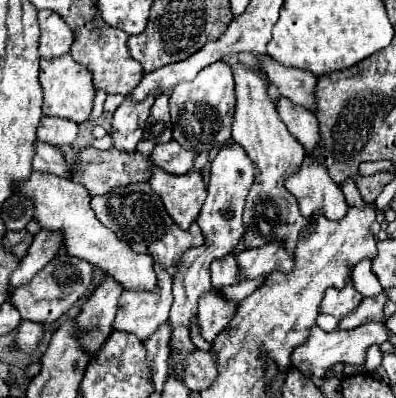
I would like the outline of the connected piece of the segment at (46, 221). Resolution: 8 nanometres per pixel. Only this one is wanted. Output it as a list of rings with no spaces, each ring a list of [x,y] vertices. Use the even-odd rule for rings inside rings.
[[[32,172],[30,180],[20,182],[16,190],[20,194],[24,192],[30,194],[30,198],[34,198],[34,218],[42,224],[42,228],[62,230],[68,254],[84,258],[90,264],[96,264],[102,272],[114,276],[124,286],[124,290],[156,290],[158,280],[152,268],[154,260],[148,254],[136,254],[134,250],[130,250],[126,242],[120,242],[112,234],[112,230],[98,222],[94,210],[90,208],[90,194],[82,184],[52,174]]]

